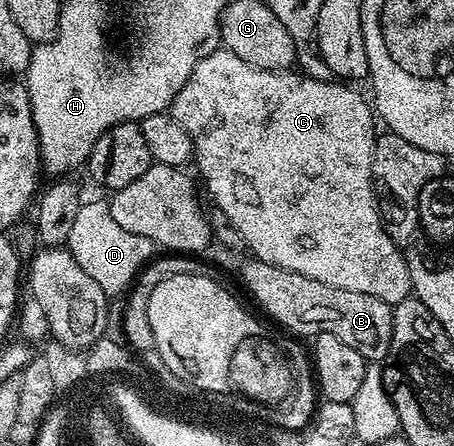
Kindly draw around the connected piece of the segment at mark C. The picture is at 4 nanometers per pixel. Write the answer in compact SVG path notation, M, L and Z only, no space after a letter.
M219 48L215 52L211 52L211 56L207 56L203 60L199 60L199 64L195 64L195 72L191 72L191 76L187 80L187 84L183 84L183 88L175 96L173 105L171 107L171 113L175 120L179 120L179 124L183 124L183 128L187 128L187 136L191 136L193 141L193 156L195 159L195 167L201 173L201 178L205 181L205 190L213 197L215 205L221 209L221 214L228 225L234 226L236 231L242 236L244 245L247 247L248 253L254 258L263 260L267 264L272 266L278 266L279 268L287 268L291 272L299 272L299 276L311 276L311 280L319 280L319 284L331 284L331 288L347 288L347 292L363 292L367 296L379 296L379 300L390 304L396 304L402 302L404 298L410 297L413 285L411 284L411 266L410 263L405 263L405 258L401 255L399 247L393 243L391 235L385 231L385 226L381 223L381 217L383 217L382 211L377 205L377 199L373 192L373 177L369 169L371 168L371 156L373 155L373 144L375 141L375 133L373 134L373 122L375 123L375 110L372 105L361 94L356 94L352 90L352 85L342 84L337 80L328 80L324 82L321 78L308 78L305 74L293 74L294 72L286 72L284 70L260 70L255 68L251 64L247 64L247 60L239 60L239 56L235 56L229 50Z

